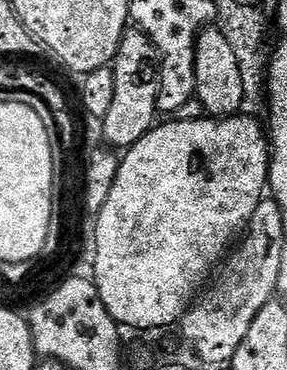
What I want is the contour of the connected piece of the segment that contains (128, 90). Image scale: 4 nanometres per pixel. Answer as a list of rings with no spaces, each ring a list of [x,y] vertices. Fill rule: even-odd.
[[[129,27],[118,46],[116,59],[111,65],[114,74],[114,102],[102,121],[105,145],[116,150],[127,150],[138,143],[151,128],[156,127],[161,59],[160,51],[154,41],[139,28]]]

